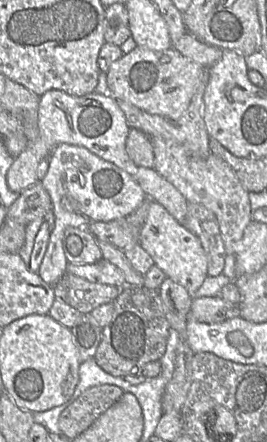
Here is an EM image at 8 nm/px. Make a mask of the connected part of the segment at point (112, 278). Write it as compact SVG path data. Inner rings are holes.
M105 259L84 265L68 263L67 272L93 283L113 285L121 289L126 286L122 271Z

